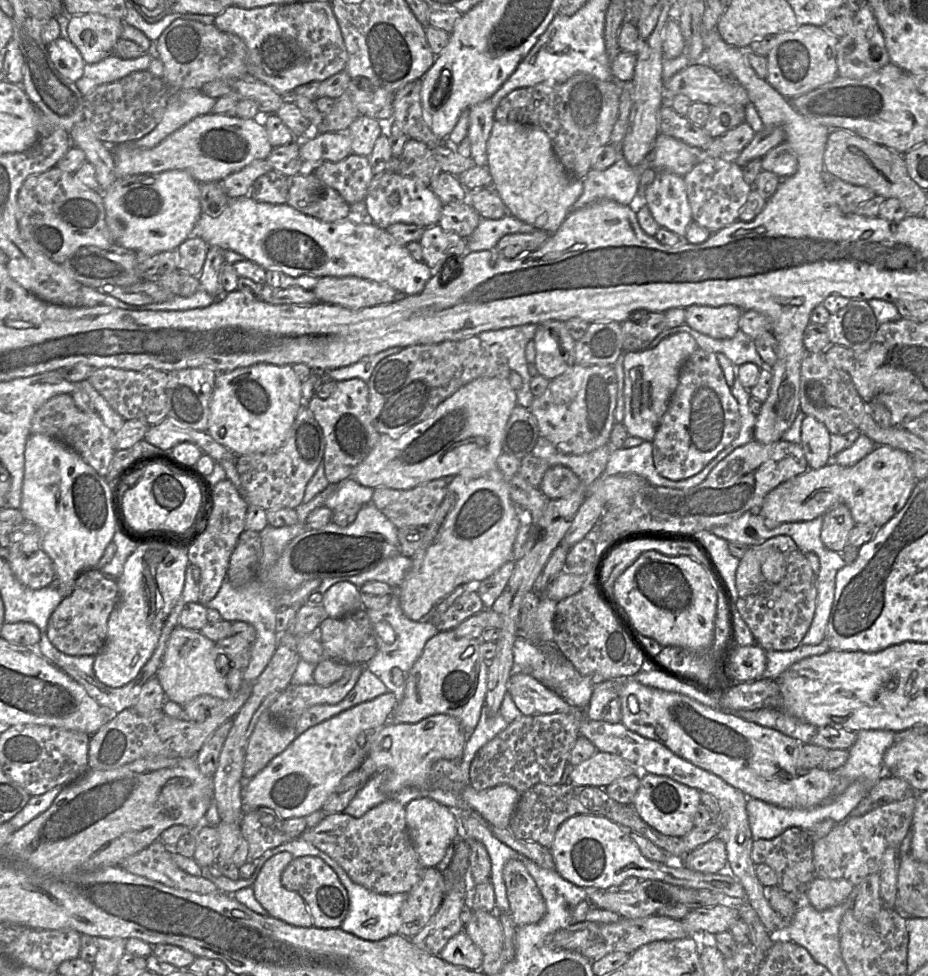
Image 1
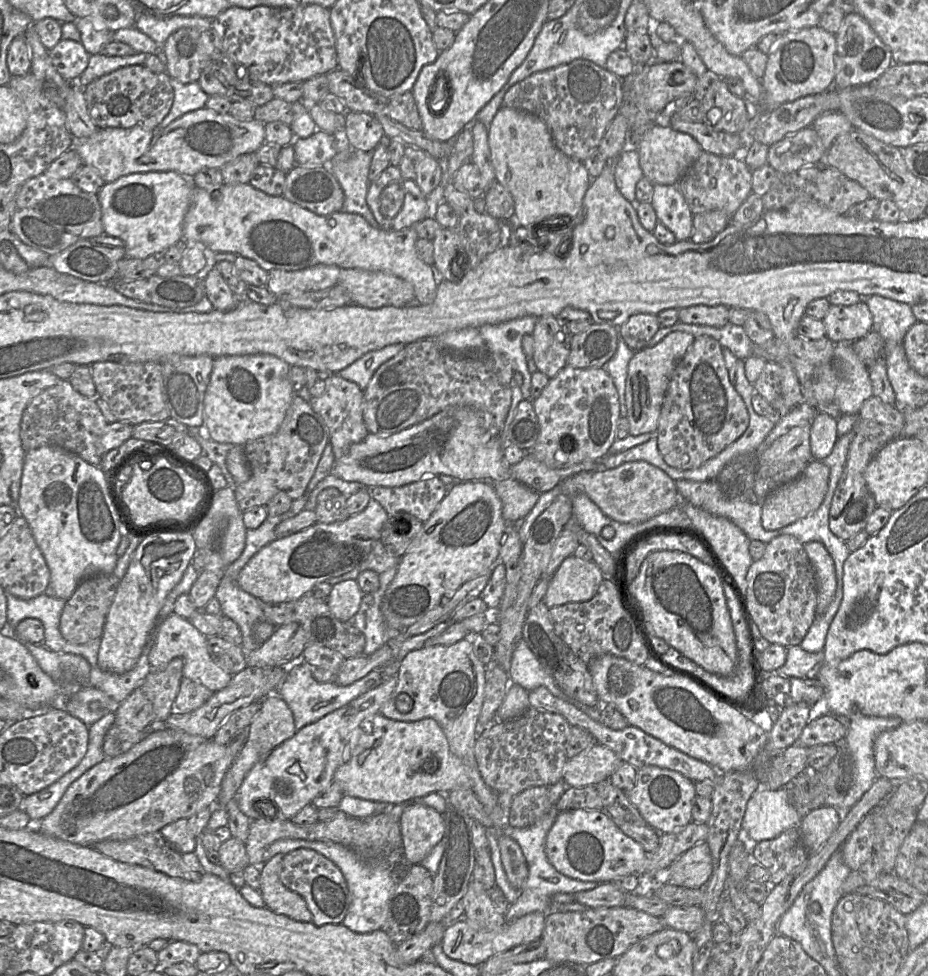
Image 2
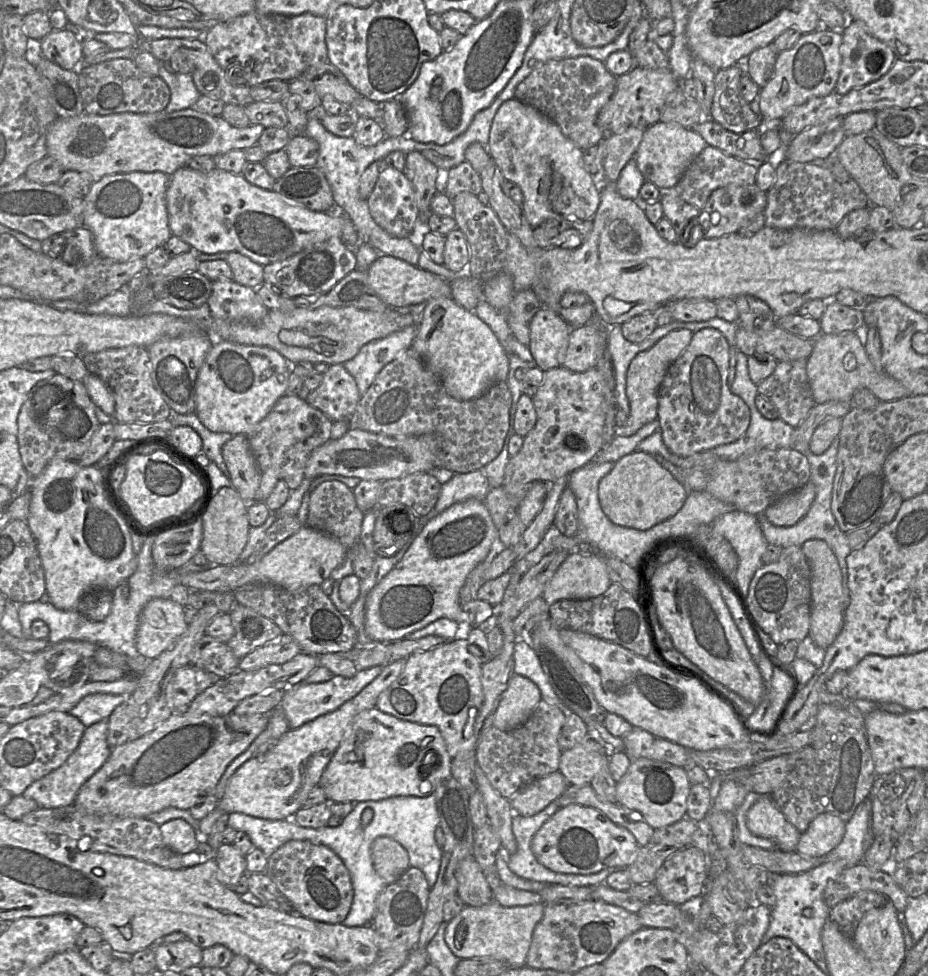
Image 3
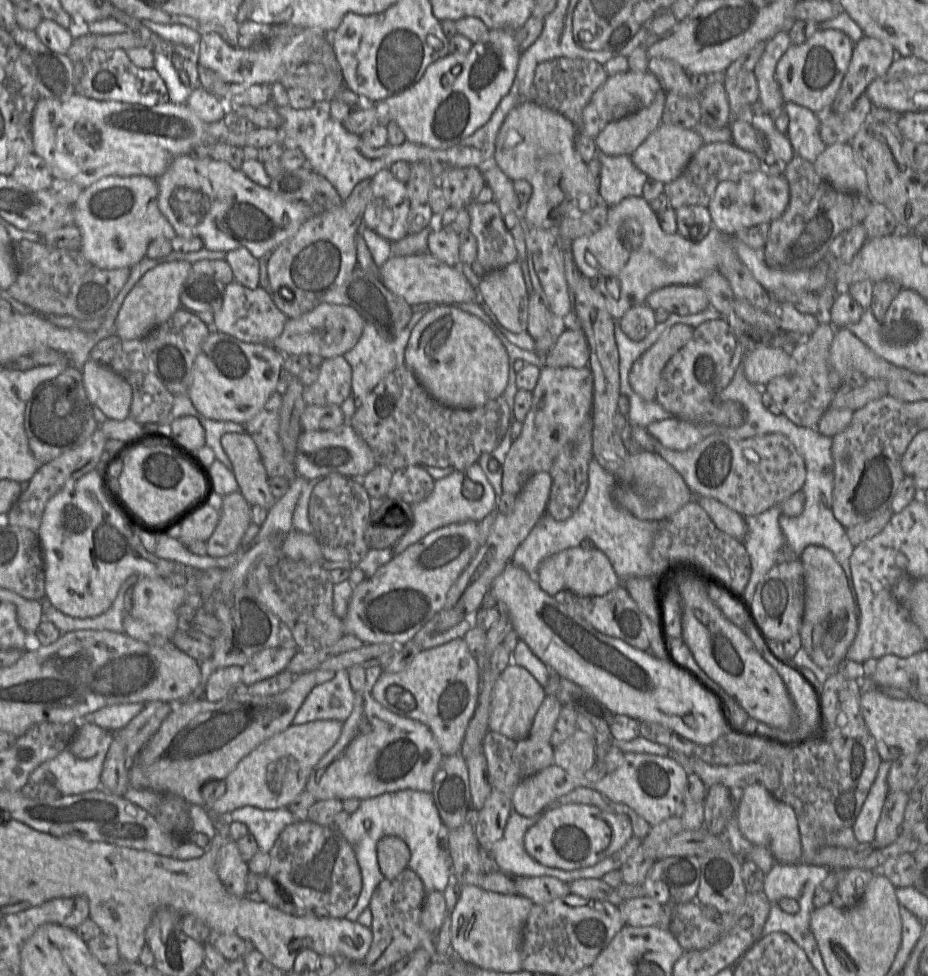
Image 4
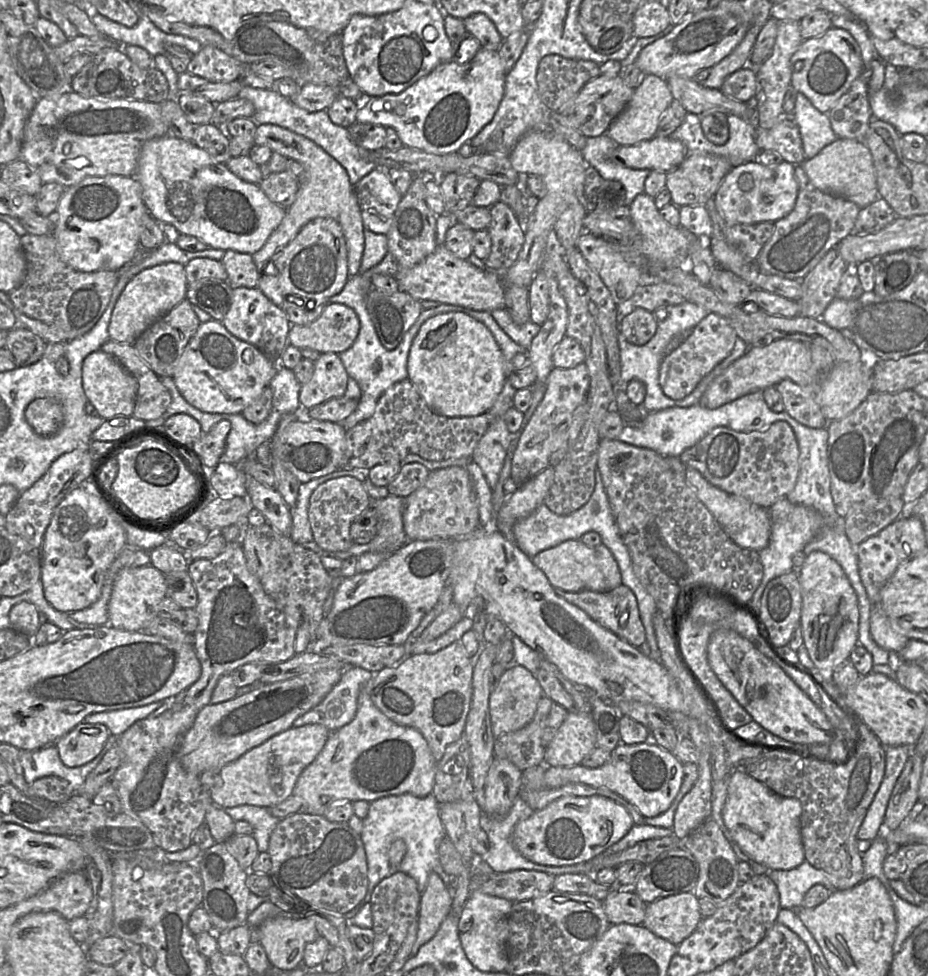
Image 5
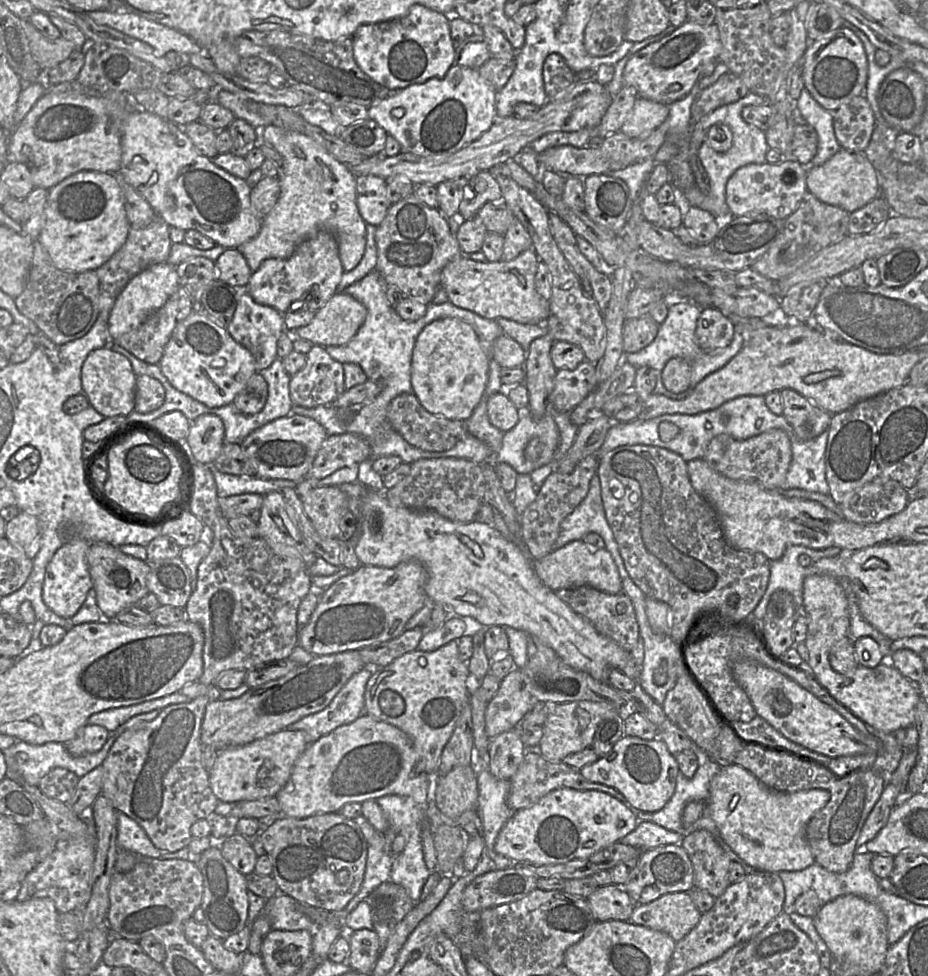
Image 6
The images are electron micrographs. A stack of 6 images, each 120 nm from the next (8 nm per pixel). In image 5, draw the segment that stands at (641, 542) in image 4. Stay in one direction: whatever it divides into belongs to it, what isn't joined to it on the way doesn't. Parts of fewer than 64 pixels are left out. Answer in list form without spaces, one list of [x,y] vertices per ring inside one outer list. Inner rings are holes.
[[[598,468],[595,470],[594,491],[588,502],[580,509],[568,515],[557,515],[545,504],[541,504],[533,511],[532,514],[517,521],[513,526],[514,543],[530,558],[533,558],[535,555],[544,550],[558,546],[565,541],[580,540],[584,534],[590,531],[597,532],[600,535],[602,544],[610,550],[618,564],[622,584],[634,593],[638,603],[640,619],[645,628],[645,643],[647,643],[650,647],[649,658],[661,662],[660,650],[657,645],[653,627],[653,615],[657,612],[657,607],[651,595],[646,591],[634,573],[630,552],[624,544],[619,528],[615,522]]]

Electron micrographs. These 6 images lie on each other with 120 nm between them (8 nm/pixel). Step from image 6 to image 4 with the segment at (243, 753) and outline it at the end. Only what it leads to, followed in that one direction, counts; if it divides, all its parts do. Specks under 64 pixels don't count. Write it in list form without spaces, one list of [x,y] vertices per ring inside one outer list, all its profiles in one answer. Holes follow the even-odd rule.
[[[316,720],[290,725],[269,738],[244,757],[225,778],[225,793],[209,807],[215,817],[229,817],[235,809],[253,806],[262,810],[286,808],[306,788],[308,778],[321,758],[338,740],[343,723],[337,720]]]

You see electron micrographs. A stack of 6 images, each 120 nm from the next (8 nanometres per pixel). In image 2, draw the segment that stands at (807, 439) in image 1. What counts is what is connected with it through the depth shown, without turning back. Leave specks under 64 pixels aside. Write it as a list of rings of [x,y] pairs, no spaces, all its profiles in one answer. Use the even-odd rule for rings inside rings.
[[[816,413],[810,425],[811,460],[821,462],[830,455],[838,439],[837,419],[826,413]]]

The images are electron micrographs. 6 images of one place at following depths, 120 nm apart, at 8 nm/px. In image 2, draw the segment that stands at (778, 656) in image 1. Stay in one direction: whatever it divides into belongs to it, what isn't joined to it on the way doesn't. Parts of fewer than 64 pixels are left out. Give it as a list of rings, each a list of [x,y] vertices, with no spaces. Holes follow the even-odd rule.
[[[800,646],[786,648],[786,661],[776,673],[790,678],[806,679],[812,677],[814,671],[823,664],[824,650],[810,653]]]

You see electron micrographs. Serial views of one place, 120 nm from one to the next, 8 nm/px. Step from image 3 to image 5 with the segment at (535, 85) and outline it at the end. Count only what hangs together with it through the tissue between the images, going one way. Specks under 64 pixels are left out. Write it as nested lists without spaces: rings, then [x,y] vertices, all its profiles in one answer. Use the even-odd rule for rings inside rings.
[[[545,56],[536,75],[539,97],[550,110],[561,113],[572,106],[586,83],[600,75],[600,66],[593,61]]]

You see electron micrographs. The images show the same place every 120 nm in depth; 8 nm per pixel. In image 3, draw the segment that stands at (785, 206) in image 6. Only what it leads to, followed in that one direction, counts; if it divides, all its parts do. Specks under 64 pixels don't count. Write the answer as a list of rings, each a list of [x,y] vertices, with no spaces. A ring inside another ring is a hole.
[[[754,184],[727,185],[716,189],[700,209],[699,223],[703,230],[703,237],[707,239],[719,238],[730,233],[736,233],[757,214],[763,213],[767,204],[767,192]]]

